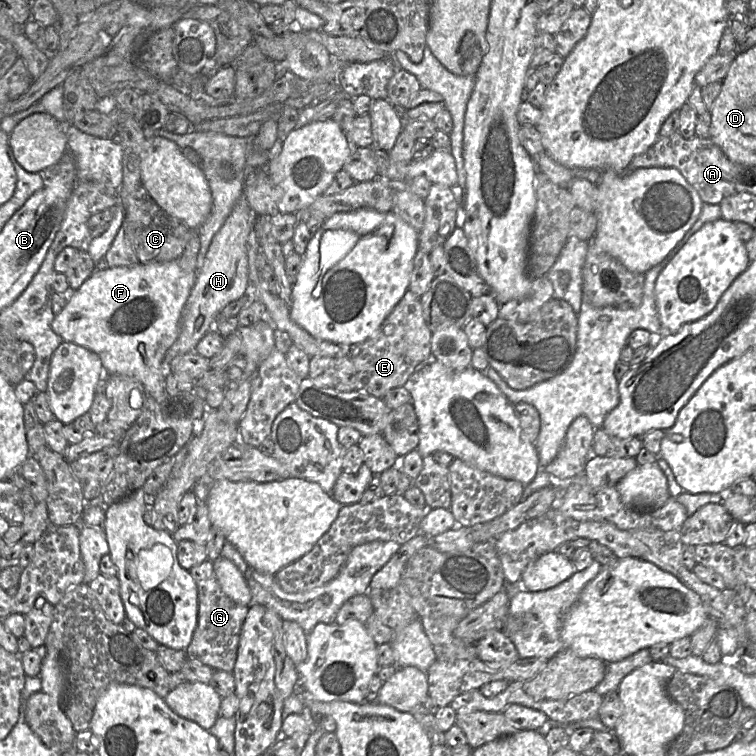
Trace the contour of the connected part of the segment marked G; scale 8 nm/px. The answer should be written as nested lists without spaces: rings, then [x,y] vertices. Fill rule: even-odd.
[[[206,559],[190,570],[198,589],[198,623],[191,643],[186,648],[187,658],[199,661],[214,670],[232,672],[237,660],[238,646],[243,623],[250,606],[233,601],[222,590],[213,562]]]

